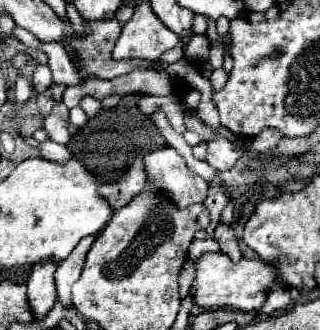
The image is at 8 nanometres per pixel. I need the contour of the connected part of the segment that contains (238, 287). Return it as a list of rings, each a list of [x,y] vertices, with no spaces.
[[[206,253],[196,259],[196,273],[192,281],[192,297],[202,309],[232,307],[236,311],[258,311],[266,301],[266,289],[276,283],[276,269],[260,259],[230,261],[224,253]]]

